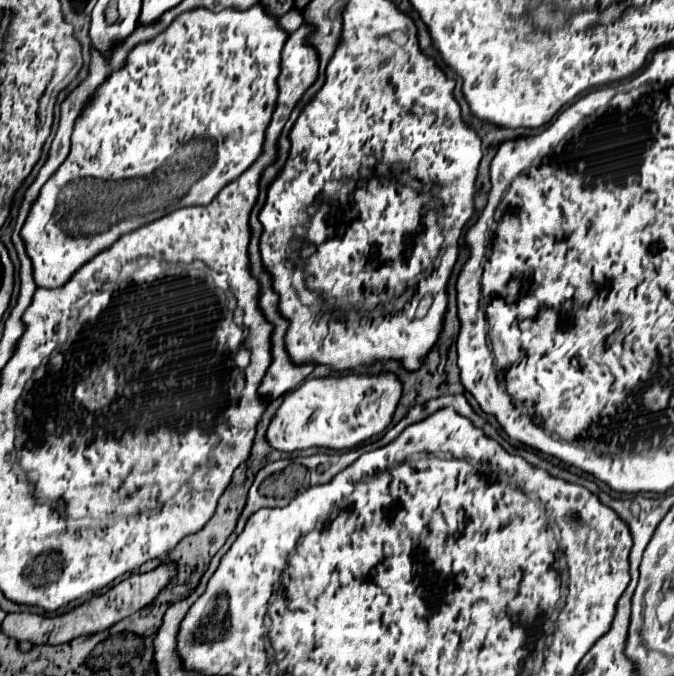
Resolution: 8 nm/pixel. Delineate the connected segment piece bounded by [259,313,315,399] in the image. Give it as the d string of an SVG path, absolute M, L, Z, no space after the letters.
M279 313L279 317L281 317L281 321L273 321L273 325L275 325L275 331L271 337L273 363L259 387L259 393L269 395L271 399L277 399L279 395L295 389L315 369L313 363L297 365L297 363L293 363L293 359L289 359L289 353L285 349L285 335L287 335L287 329L291 323L281 313Z

